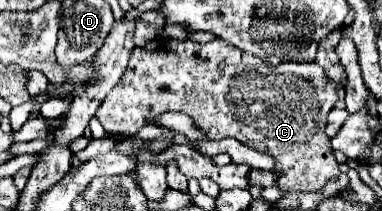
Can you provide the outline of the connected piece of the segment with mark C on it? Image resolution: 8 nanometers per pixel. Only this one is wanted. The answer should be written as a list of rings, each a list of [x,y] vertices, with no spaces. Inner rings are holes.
[[[154,38],[142,48],[134,48],[126,66],[126,72],[118,80],[118,84],[112,88],[112,92],[106,96],[106,100],[98,106],[96,118],[106,128],[106,132],[112,134],[136,134],[144,126],[148,126],[152,118],[174,110],[188,114],[194,118],[196,126],[200,126],[210,140],[222,140],[222,138],[236,138],[238,142],[270,154],[276,158],[276,170],[282,172],[282,178],[278,182],[280,188],[290,192],[318,192],[328,180],[334,180],[340,176],[338,162],[334,158],[334,150],[330,146],[330,138],[324,134],[326,116],[330,112],[330,106],[324,102],[310,102],[310,106],[288,106],[288,100],[272,100],[270,104],[264,100],[254,100],[250,96],[242,102],[240,92],[240,72],[244,72],[244,58],[232,56],[226,64],[226,50],[236,50],[234,46],[226,46],[224,40],[216,38],[208,44],[194,44],[190,40],[170,40],[170,38]]]

